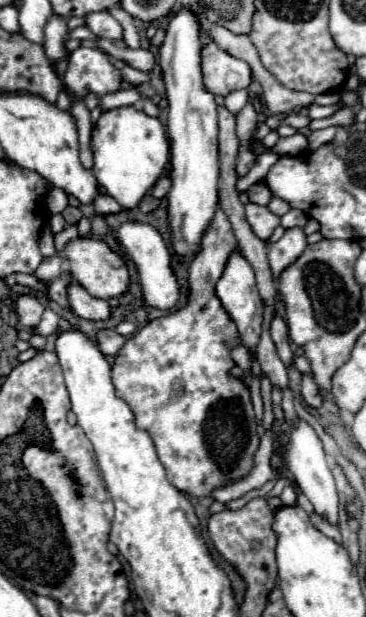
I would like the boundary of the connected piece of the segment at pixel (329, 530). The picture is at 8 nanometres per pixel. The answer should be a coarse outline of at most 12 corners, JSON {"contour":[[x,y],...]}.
{"contour":[[314,513],[312,525],[320,529],[326,537],[340,543],[340,531],[334,525],[322,521],[318,513]]}

